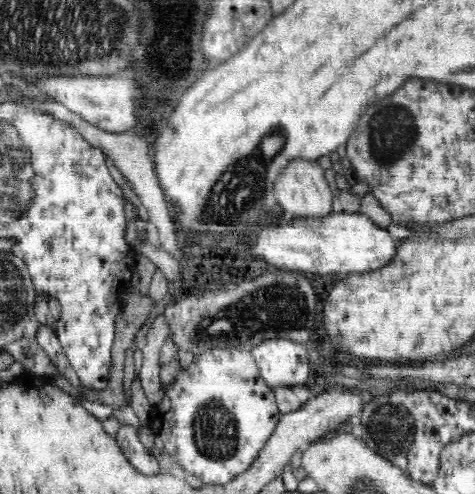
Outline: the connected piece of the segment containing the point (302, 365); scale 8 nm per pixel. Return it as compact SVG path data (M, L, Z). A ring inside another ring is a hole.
M272 337L251 350L260 377L270 388L304 385L310 376L306 344Z

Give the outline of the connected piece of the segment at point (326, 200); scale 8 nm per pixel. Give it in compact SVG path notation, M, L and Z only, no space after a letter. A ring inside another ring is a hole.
M296 159L278 177L275 184L275 195L278 211L287 218L326 218L333 211L332 190L326 181L325 171L316 163Z

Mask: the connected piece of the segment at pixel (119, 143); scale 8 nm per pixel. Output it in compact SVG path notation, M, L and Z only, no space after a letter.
M24 98L21 104L26 106L31 106L31 108L47 110L50 114L53 114L55 119L61 120L74 128L84 140L88 141L92 146L100 148L102 152L110 160L110 165L116 175L120 173L122 176L126 177L132 184L133 190L137 194L140 202L146 208L146 212L149 216L149 221L158 228L158 235L160 237L161 246L164 247L166 252L169 252L177 261L184 259L182 251L178 246L180 244L178 238L179 234L170 220L170 214L168 214L168 208L166 207L166 200L164 200L164 194L160 190L160 183L158 182L158 177L154 173L154 168L152 168L152 156L149 151L149 142L146 142L144 138L136 136L134 132L122 132L119 135L109 135L108 132L102 132L100 128L89 124L82 117L74 115L72 112L68 111L64 105L57 103L56 101L35 101L29 98Z

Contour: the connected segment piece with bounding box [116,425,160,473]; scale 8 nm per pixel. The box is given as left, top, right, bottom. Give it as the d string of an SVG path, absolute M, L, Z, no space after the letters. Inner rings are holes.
M132 425L120 426L116 439L124 456L139 472L160 472L159 459L151 455L146 446L138 439L137 430Z

